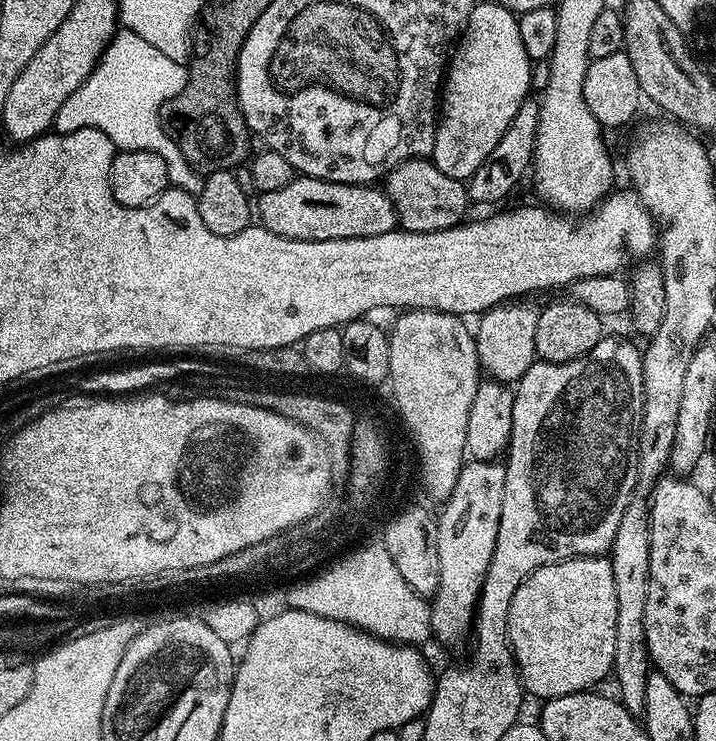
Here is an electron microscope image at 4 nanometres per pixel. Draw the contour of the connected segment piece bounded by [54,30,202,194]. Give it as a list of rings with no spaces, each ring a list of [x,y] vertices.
[[[117,31],[101,54],[96,68],[58,110],[55,131],[77,132],[93,128],[102,130],[102,134],[106,134],[117,149],[126,152],[150,150],[166,162],[169,185],[195,194],[200,190],[201,173],[188,165],[182,150],[178,150],[176,143],[163,130],[158,131],[161,106],[167,100],[173,100],[187,81],[188,69],[184,64],[174,62],[174,58],[166,58],[162,50],[150,46],[150,42],[146,42],[146,38],[138,38],[138,34]]]

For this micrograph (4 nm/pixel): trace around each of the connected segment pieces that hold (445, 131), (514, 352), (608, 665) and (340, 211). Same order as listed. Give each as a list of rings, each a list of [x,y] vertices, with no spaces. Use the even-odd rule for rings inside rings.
[[[473,3],[462,39],[458,44],[460,56],[453,55],[446,69],[442,85],[442,103],[438,108],[436,141],[430,160],[438,170],[452,179],[467,181],[491,156],[502,134],[514,122],[518,110],[529,99],[528,87],[532,84],[533,61],[528,59],[526,46],[522,46],[522,34],[518,34],[517,13],[504,7],[503,3]]]
[[[505,302],[488,309],[479,317],[480,325],[475,325],[476,353],[480,359],[480,367],[491,379],[501,382],[518,382],[526,370],[536,363],[538,357],[534,346],[534,330],[538,326],[538,312],[534,307],[523,308],[520,302]]]
[[[577,556],[574,560],[560,560],[557,564],[547,564],[534,570],[514,590],[514,602],[510,602],[510,618],[508,619],[508,637],[512,643],[512,653],[516,659],[516,666],[520,670],[520,682],[529,697],[537,696],[540,702],[553,700],[566,694],[587,692],[595,689],[599,680],[609,679],[614,662],[614,632],[618,630],[618,590],[614,584],[614,570],[611,559],[604,556]]]
[[[297,175],[282,190],[265,192],[258,200],[258,220],[274,234],[291,240],[370,238],[397,231],[394,206],[385,189],[367,184],[335,184]]]

